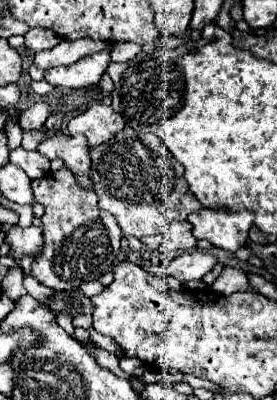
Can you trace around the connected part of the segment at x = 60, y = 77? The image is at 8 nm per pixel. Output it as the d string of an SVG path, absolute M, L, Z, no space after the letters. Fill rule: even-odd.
M99 51L99 53L87 55L85 59L73 63L73 65L61 65L61 67L47 69L45 81L55 87L69 87L69 89L91 87L91 85L99 83L109 61L111 61L109 51Z

